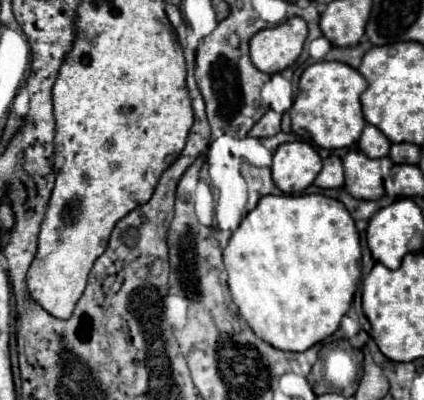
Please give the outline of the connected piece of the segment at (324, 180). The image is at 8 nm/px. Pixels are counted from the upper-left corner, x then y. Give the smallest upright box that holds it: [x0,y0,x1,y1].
[315,156,343,188]

